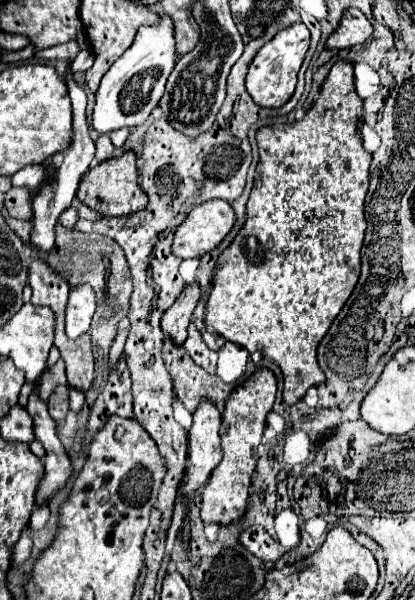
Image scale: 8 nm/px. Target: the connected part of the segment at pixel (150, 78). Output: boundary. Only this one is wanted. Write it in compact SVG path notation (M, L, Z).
M159 16L153 26L141 26L129 50L109 68L103 76L99 90L95 94L95 108L93 108L93 130L103 134L117 128L133 128L143 124L151 110L159 104L169 74L177 64L177 48L175 48L175 32L173 20L169 16Z

